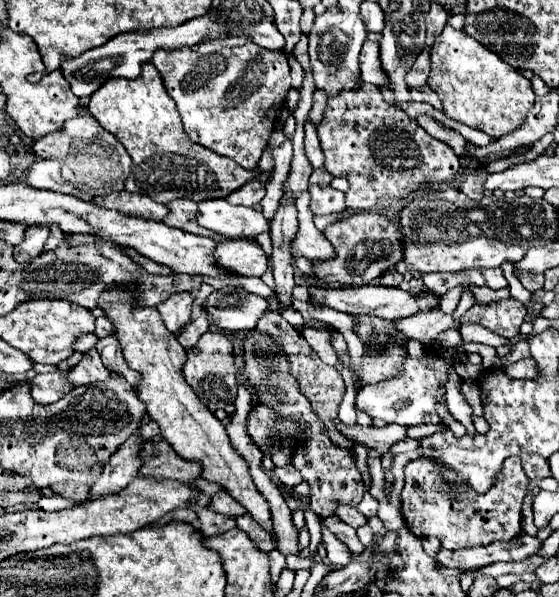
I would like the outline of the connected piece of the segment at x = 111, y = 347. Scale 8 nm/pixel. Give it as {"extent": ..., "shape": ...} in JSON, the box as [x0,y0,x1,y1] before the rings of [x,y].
{"extent":[96,333,142,391],"shape":[[[112,333],[112,335],[104,337],[104,339],[100,339],[98,345],[96,345],[96,349],[98,349],[98,353],[100,353],[102,363],[106,365],[106,369],[110,369],[110,371],[118,373],[120,377],[124,377],[124,379],[130,383],[130,387],[132,387],[134,391],[138,391],[138,383],[140,383],[140,377],[142,377],[142,375],[136,373],[134,369],[130,369],[128,363],[124,361],[122,347],[120,347],[120,343],[116,341],[116,335]]]}

